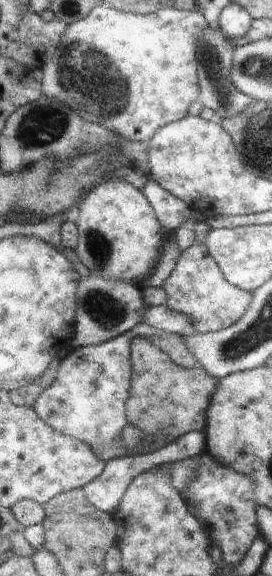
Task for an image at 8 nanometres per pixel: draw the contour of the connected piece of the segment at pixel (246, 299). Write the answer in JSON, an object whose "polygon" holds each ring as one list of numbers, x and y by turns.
{"polygon":[[213,220,192,225,196,240,189,248,182,251,177,269,164,287,168,295,166,305,175,312,189,316,195,330,201,333,213,333,237,324,245,314,248,314,254,298,253,293,232,284,217,260,210,254,208,238,215,225,216,222]]}

